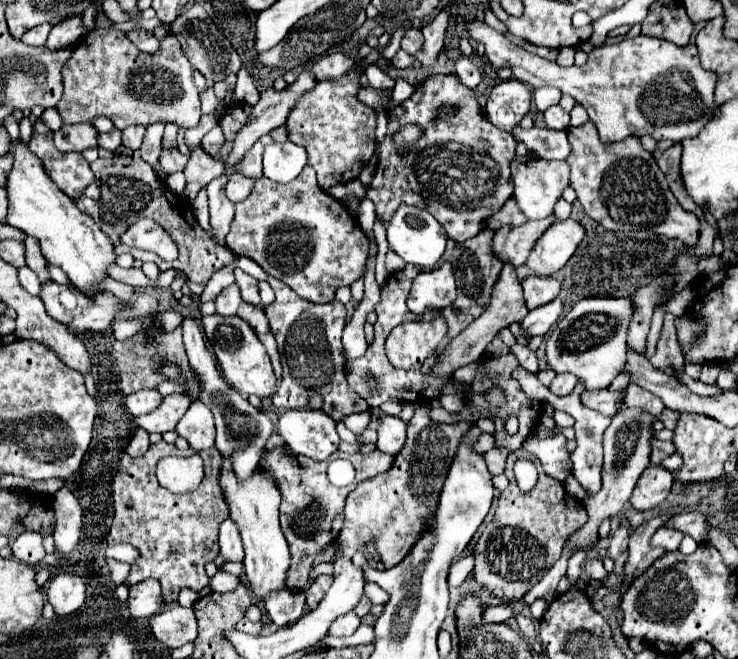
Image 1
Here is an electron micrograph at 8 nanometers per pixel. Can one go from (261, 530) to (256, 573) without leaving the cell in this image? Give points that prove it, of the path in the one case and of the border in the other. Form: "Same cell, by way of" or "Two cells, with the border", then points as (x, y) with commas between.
Same cell, by way of (257, 573)

